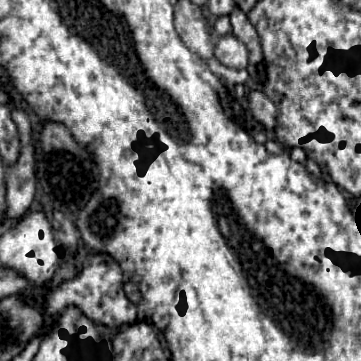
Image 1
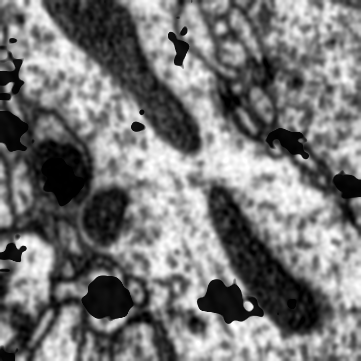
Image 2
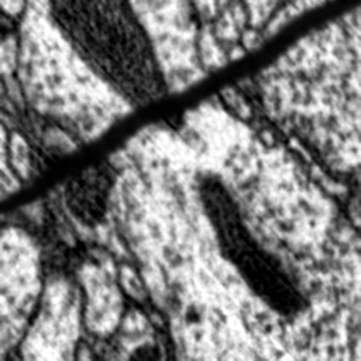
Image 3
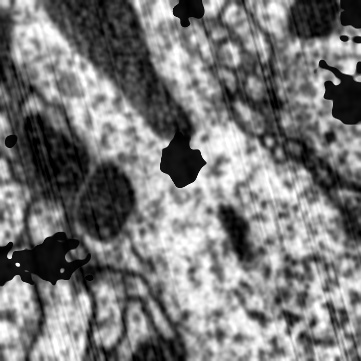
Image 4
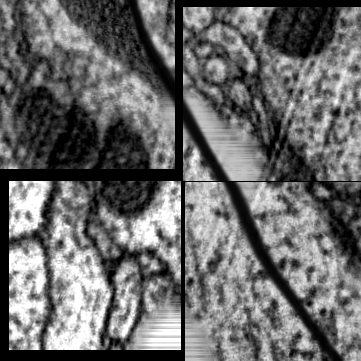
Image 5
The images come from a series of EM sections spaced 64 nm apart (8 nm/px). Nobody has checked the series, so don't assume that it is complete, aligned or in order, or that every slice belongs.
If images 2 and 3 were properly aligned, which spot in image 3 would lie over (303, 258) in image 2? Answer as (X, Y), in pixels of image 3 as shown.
(296, 248)

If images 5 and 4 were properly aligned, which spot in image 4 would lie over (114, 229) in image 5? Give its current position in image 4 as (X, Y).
(93, 247)

